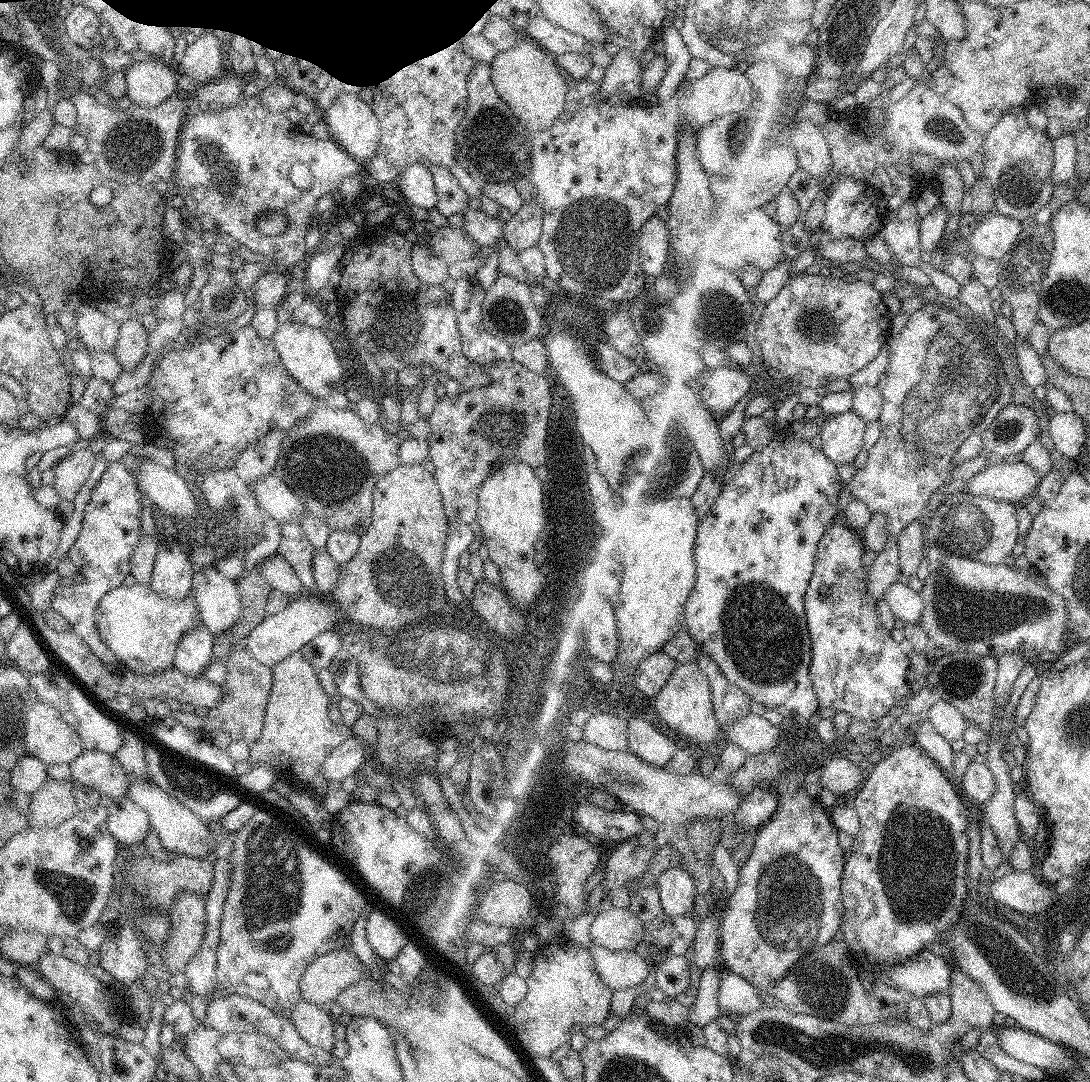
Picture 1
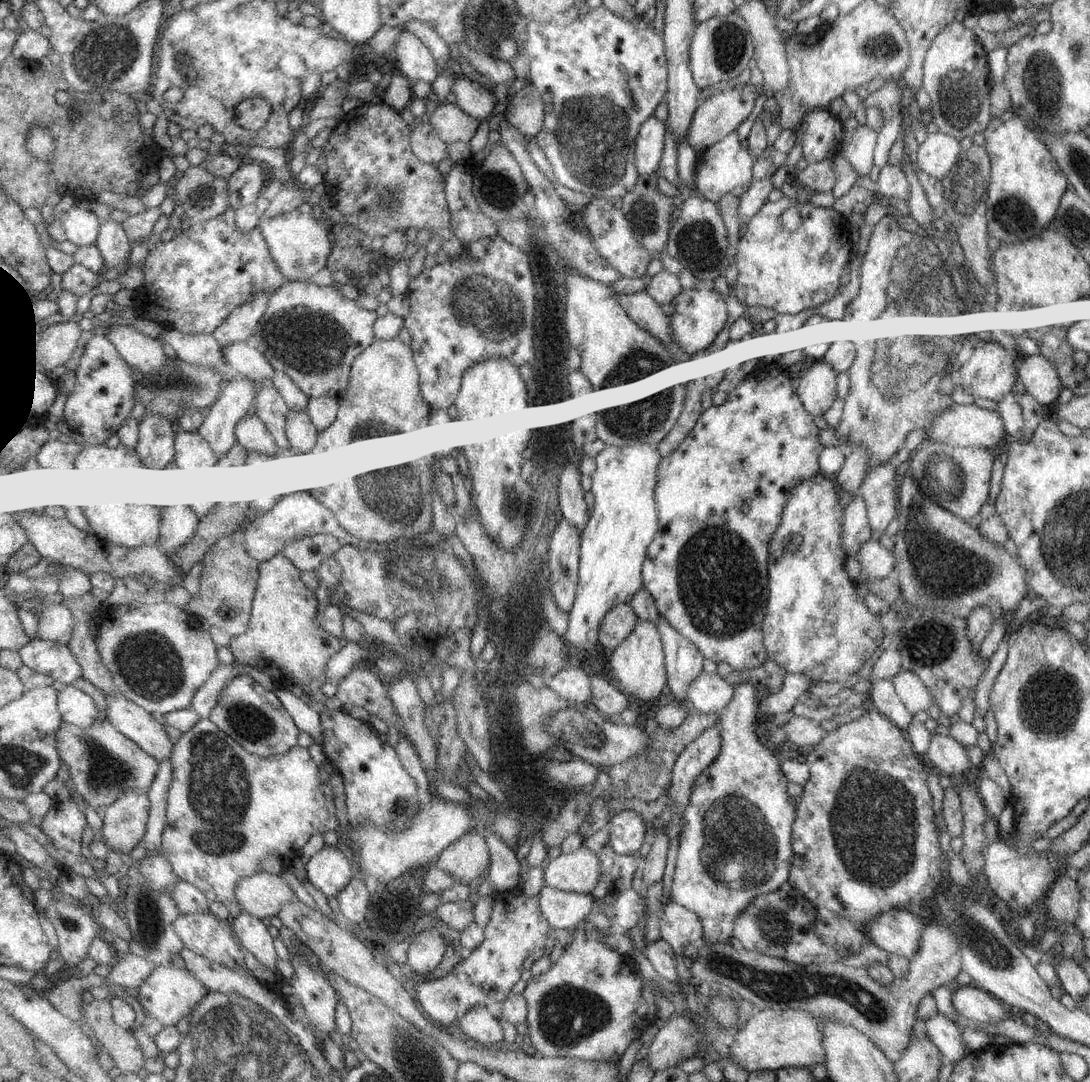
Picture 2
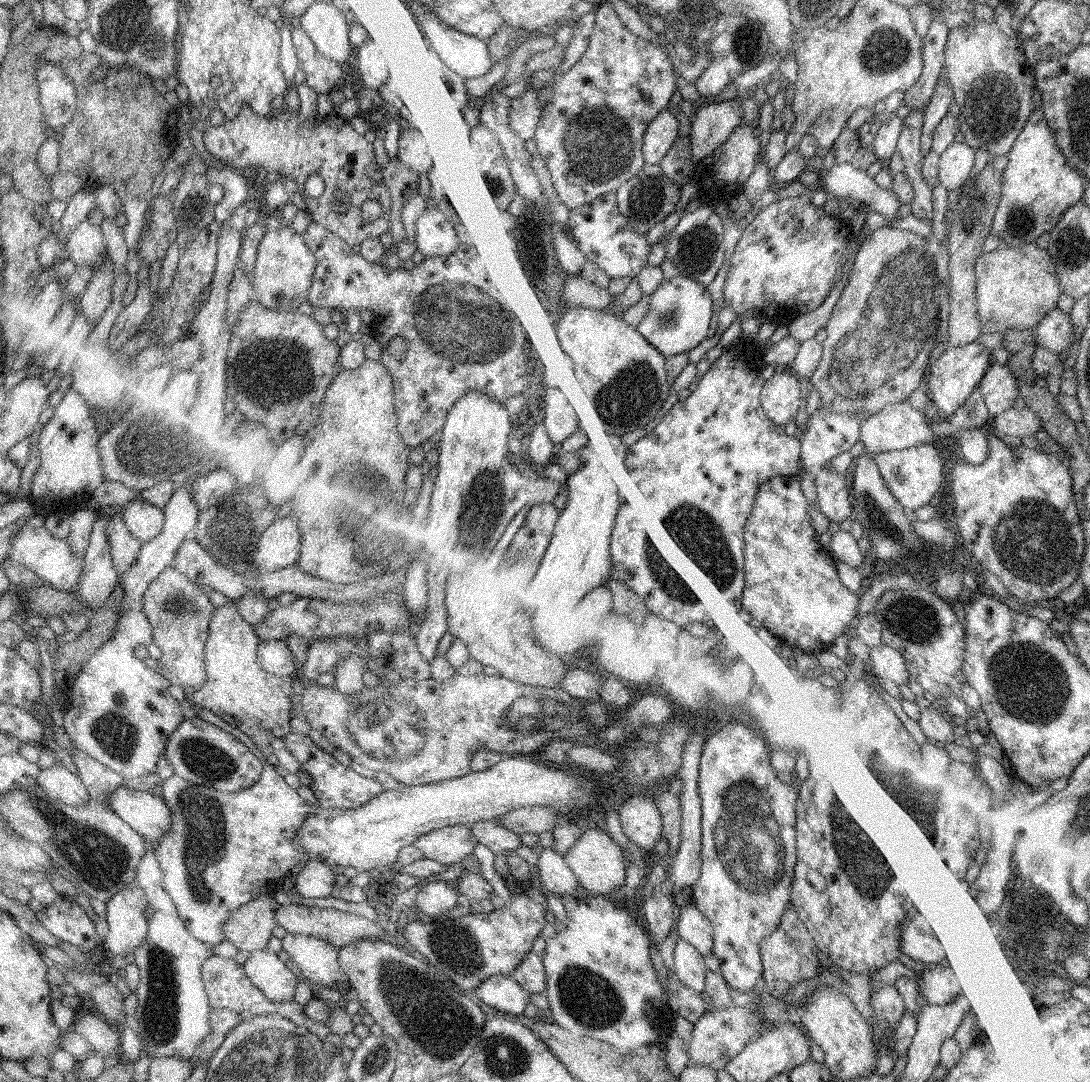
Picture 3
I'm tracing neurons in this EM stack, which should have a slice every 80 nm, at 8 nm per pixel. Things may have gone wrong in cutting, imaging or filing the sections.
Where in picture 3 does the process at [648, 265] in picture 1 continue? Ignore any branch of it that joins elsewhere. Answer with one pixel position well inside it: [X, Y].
[663, 129]

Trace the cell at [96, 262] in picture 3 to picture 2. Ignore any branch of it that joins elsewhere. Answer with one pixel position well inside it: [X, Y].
[83, 226]

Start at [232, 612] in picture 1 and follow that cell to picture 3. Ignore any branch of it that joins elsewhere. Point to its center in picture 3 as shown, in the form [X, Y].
[147, 521]

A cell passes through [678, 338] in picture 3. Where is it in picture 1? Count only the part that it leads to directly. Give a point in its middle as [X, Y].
[722, 388]

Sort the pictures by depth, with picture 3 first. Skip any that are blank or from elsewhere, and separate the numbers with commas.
3, 2, 1

